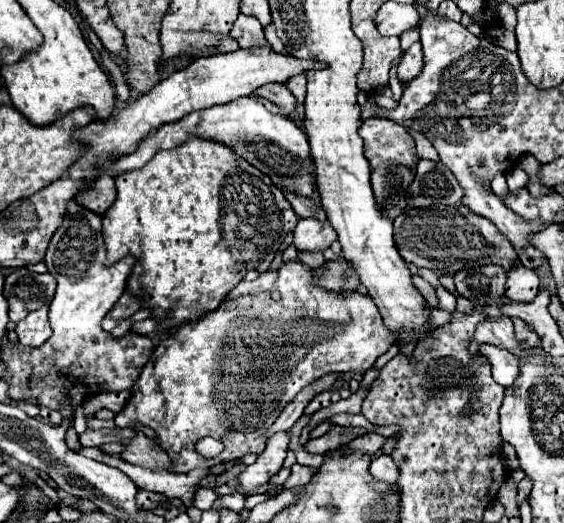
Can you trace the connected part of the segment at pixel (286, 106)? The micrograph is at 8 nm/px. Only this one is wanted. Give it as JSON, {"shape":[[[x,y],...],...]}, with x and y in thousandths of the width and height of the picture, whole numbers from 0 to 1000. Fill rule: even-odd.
{"shape":[[[472,159],[468,166],[457,170],[457,182],[465,182],[468,189],[489,197],[489,201],[500,208],[504,220],[514,220],[518,212],[525,212],[528,193],[525,193],[525,185],[511,174],[511,166],[500,163],[500,159]]]}

